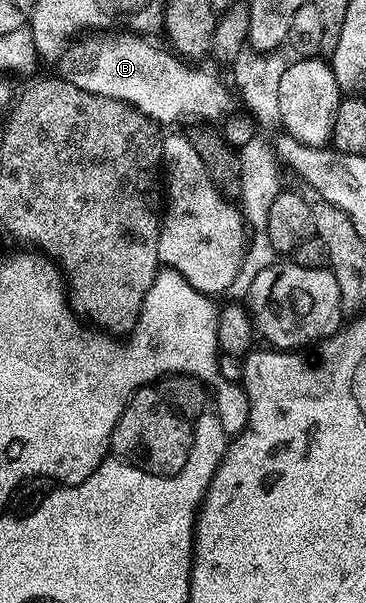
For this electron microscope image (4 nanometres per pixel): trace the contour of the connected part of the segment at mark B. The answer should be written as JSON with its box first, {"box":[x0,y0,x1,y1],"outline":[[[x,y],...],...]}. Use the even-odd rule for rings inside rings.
{"box":[67,35,238,127],"outline":[[[128,35],[132,37],[112,37],[109,41],[92,41],[89,45],[84,45],[72,58],[69,56],[67,80],[73,85],[77,85],[83,93],[93,93],[109,97],[115,101],[121,101],[137,109],[139,113],[156,122],[157,126],[172,125],[168,127],[184,127],[191,121],[196,123],[212,123],[208,121],[223,122],[226,117],[237,107],[238,101],[233,90],[223,85],[218,78],[206,70],[204,67],[191,67],[183,60],[180,60],[175,53],[167,48],[159,49],[156,45],[151,45],[148,41],[142,41],[141,36]]]}

